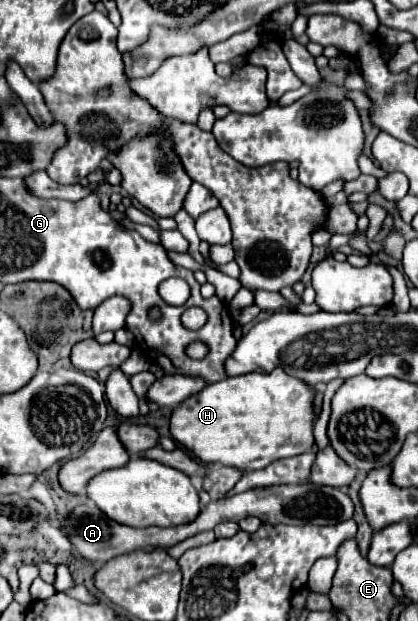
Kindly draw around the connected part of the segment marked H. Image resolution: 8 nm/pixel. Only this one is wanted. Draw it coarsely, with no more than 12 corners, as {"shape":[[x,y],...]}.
{"shape":[[281,368],[173,410],[203,464],[257,470],[315,444],[315,390]]}

